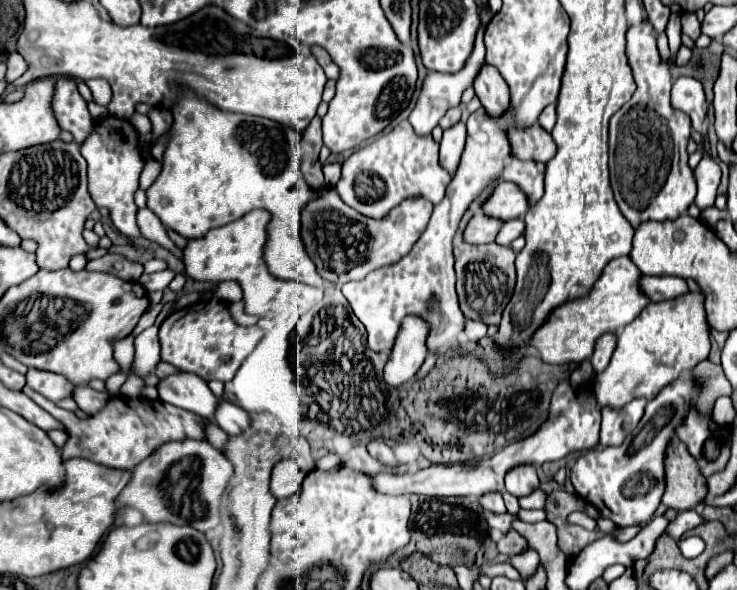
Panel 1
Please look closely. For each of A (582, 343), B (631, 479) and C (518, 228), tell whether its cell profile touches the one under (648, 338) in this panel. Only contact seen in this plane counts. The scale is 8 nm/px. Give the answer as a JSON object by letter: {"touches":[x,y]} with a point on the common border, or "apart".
{"A":{"touches":[634,318]},"B":{"touches":[668,384]},"C":"apart"}

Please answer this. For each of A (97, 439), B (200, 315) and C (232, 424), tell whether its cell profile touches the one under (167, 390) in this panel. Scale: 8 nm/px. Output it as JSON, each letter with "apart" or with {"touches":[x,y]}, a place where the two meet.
{"A":{"touches":[184,409]},"B":{"touches":[194,373]},"C":{"touches":[216,408]}}

